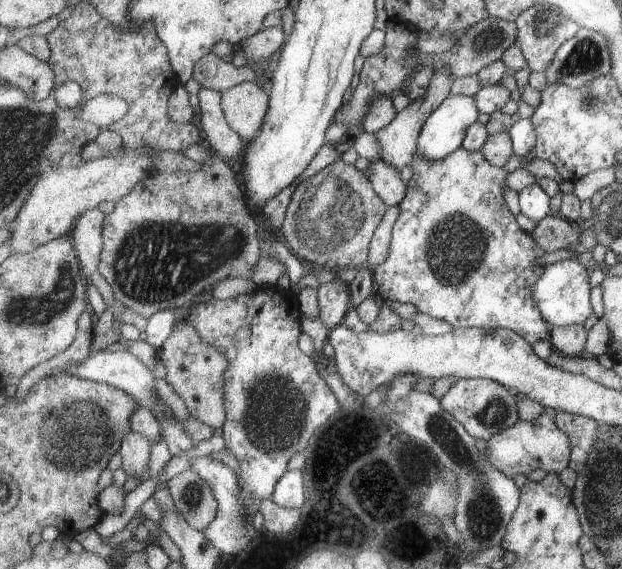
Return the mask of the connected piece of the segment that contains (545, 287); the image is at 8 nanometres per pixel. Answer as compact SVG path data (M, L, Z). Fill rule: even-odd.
M562 260L554 265L547 265L544 275L534 286L535 301L540 313L552 327L583 325L584 321L594 314L590 301L590 272L584 264L574 260Z

